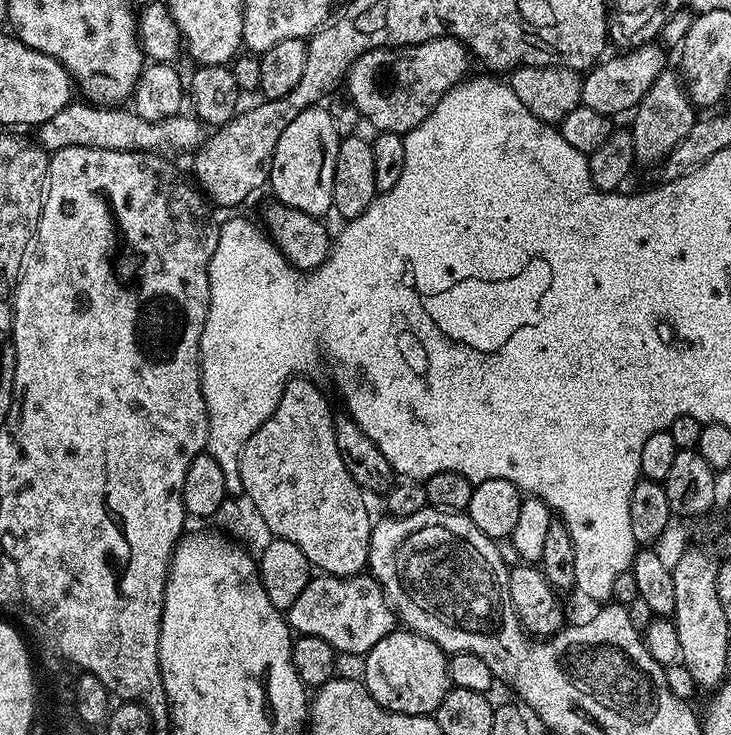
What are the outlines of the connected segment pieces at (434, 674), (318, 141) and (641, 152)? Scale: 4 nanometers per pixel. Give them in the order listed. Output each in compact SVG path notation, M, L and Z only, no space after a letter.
M394 630L389 636L381 638L363 657L364 676L362 683L368 692L386 710L406 714L407 716L426 716L435 713L436 707L447 694L450 681L448 678L448 661L441 645L435 644L428 636L420 636L411 630Z
M313 106L302 110L292 122L282 130L282 138L278 138L278 146L274 150L274 158L267 169L266 176L272 180L272 192L277 201L294 210L302 210L302 214L310 214L317 218L324 218L327 212L333 211L332 187L334 186L334 162L338 158L338 146L342 137L336 133L332 115L327 107Z
M671 70L661 72L635 109L636 126L630 130L630 135L637 161L645 160L648 164L654 163L655 160L663 161L676 149L678 142L682 142L682 138L690 134L690 130L697 122L697 109L682 91L682 80L679 75L677 76Z

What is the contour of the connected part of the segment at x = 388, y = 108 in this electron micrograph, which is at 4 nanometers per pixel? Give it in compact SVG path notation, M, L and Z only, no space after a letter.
M441 37L424 44L413 45L407 52L409 54L397 54L391 49L368 51L355 60L345 75L347 97L359 109L361 115L377 127L377 131L407 134L411 129L419 129L427 121L433 105L467 75L465 72L468 68L468 56L470 57L469 49L452 37Z

